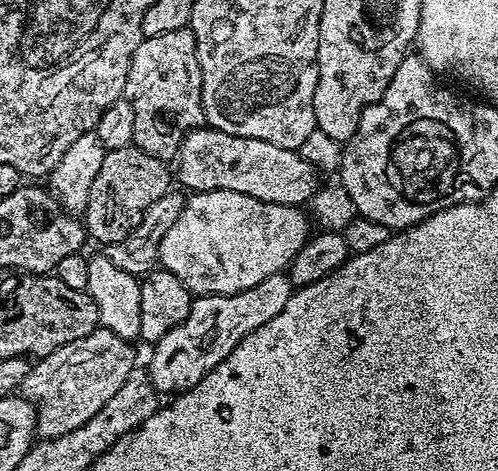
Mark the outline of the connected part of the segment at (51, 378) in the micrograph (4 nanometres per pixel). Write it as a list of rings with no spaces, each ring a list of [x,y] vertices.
[[[98,326],[82,340],[73,340],[38,359],[20,388],[37,409],[37,434],[45,440],[58,438],[82,427],[119,392],[136,369],[134,346],[128,339]]]

